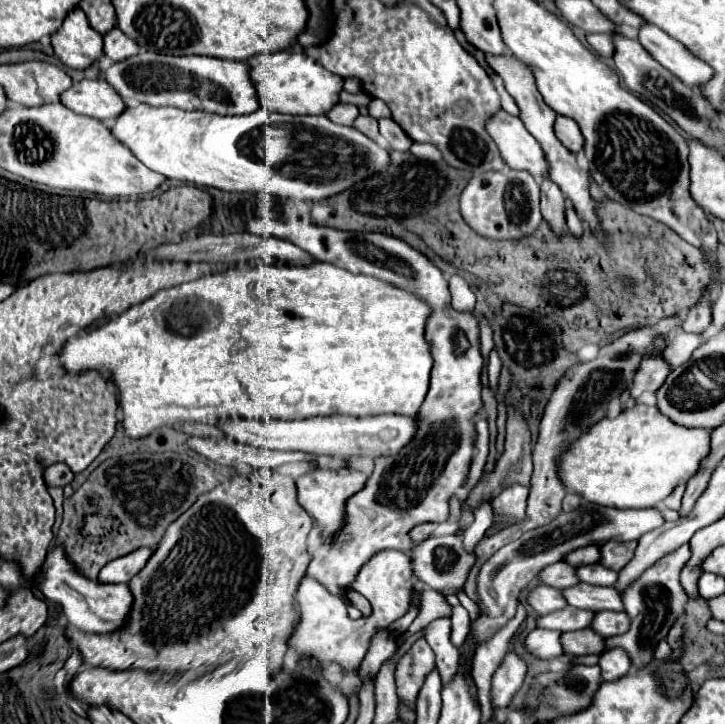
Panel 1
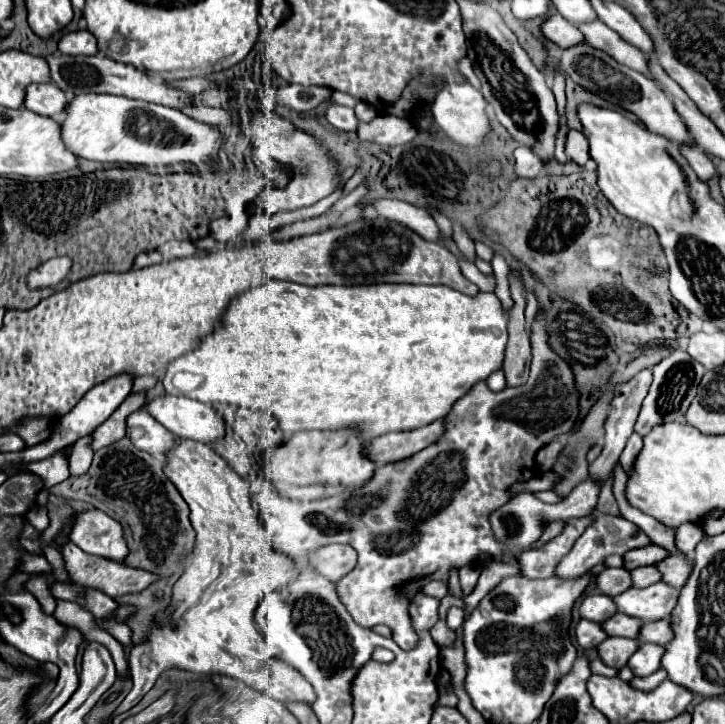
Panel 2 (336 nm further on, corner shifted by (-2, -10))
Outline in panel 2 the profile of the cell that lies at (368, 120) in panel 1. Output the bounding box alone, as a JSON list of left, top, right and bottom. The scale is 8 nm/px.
[325,104,357,132]

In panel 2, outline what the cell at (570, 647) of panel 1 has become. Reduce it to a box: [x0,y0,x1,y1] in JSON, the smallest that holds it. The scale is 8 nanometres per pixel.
[599,638,637,668]

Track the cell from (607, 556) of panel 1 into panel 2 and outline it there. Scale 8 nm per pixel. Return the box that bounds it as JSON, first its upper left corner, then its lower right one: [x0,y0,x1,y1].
[657,554,693,588]

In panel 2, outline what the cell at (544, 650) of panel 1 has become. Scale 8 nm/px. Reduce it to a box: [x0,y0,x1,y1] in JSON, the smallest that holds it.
[575,620,607,650]

